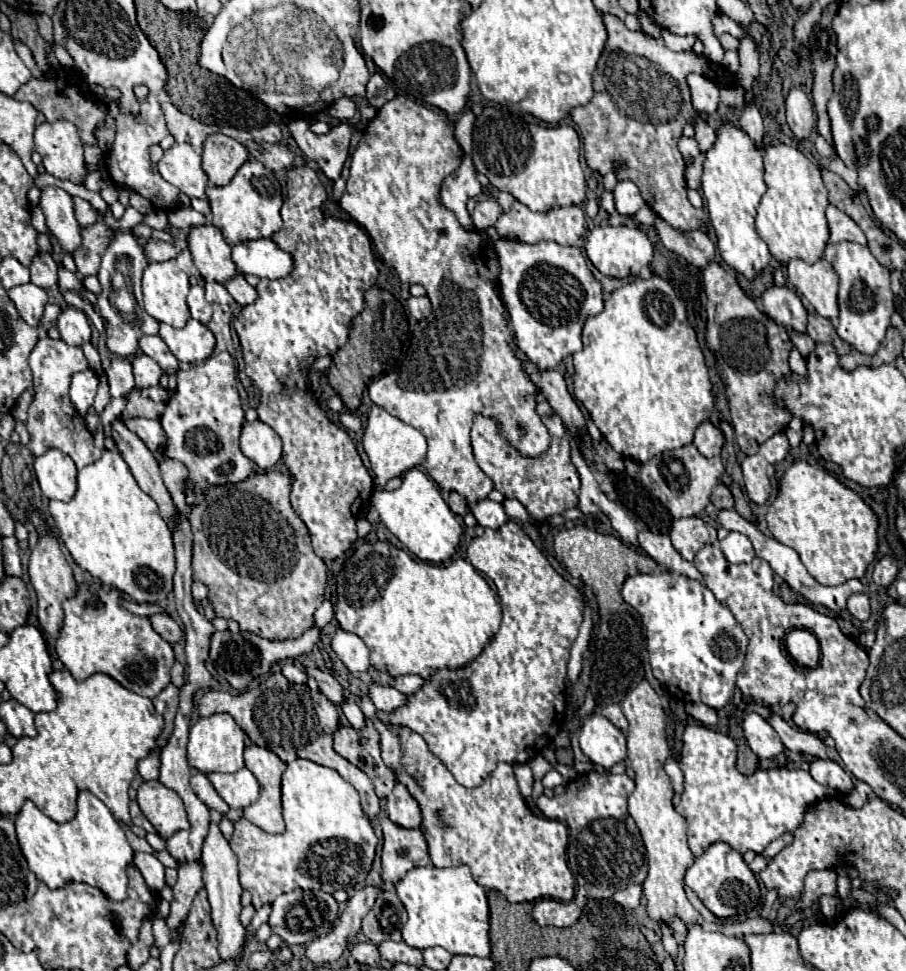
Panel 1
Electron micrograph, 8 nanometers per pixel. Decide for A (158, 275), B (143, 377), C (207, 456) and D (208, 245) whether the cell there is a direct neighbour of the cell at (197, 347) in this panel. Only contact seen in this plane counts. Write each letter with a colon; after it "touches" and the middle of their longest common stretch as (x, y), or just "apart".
A: touches (174, 326)
B: apart
C: touches (197, 362)
D: apart

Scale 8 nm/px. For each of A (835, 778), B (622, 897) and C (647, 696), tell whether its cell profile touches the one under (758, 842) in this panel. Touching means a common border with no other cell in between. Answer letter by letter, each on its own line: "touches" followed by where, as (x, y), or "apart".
A: touches (821, 783)
B: apart
C: touches (686, 831)

